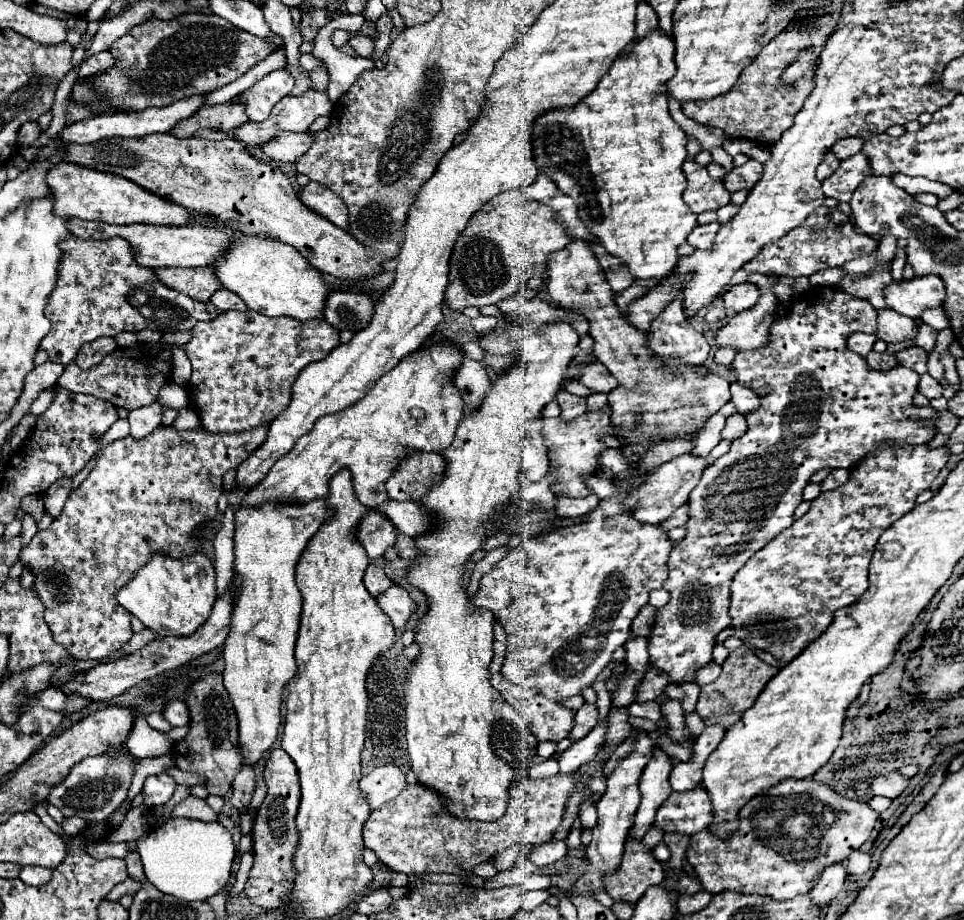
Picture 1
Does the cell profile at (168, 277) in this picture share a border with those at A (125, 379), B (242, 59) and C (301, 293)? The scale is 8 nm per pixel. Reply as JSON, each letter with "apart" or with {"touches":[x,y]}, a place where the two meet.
{"A":"apart","B":"apart","C":{"touches":[217,276]}}

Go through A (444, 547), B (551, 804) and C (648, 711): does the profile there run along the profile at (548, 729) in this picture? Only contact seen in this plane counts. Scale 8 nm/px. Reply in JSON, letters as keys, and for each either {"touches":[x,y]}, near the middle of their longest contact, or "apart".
{"A":{"touches":[501,694]},"B":"apart","C":"apart"}

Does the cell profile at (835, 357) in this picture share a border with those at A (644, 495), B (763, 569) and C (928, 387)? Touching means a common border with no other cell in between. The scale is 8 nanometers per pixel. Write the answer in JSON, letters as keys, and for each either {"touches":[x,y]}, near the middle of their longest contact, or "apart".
{"A":{"touches":[697,484]},"B":{"touches":[744,564]},"C":{"touches":[918,383]}}

